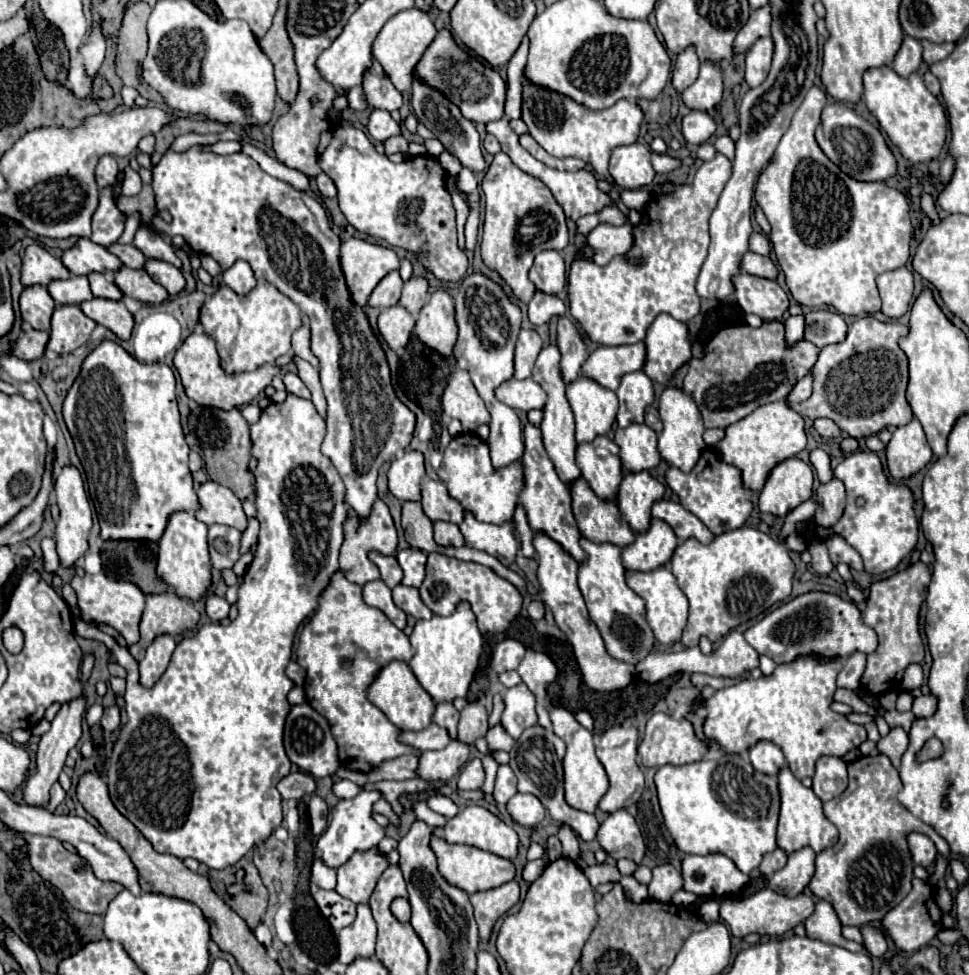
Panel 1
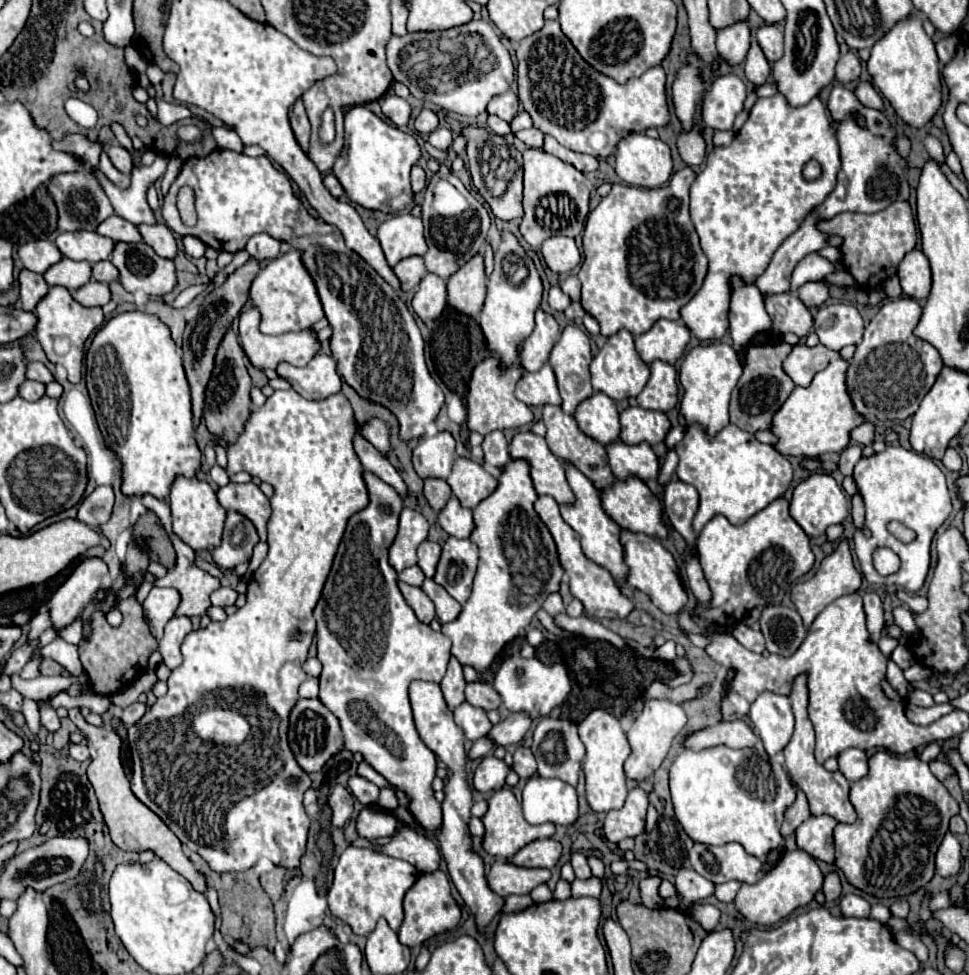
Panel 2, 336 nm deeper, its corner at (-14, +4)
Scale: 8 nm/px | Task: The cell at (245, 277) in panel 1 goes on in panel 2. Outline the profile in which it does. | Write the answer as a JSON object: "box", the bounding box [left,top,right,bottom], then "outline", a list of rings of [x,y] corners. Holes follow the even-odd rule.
{"box":[246,233,280,259],"outline":[[[258,233],[254,237],[250,237],[250,241],[246,243],[246,251],[250,253],[250,257],[254,259],[274,259],[280,253],[280,241],[266,235],[266,233]]]}

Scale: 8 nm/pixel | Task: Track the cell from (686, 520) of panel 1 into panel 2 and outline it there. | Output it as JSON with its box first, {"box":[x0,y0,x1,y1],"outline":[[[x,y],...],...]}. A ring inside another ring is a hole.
{"box":[664,481,698,547],"outline":[[[670,481],[664,491],[664,507],[672,527],[686,539],[690,547],[696,547],[696,535],[692,529],[692,519],[698,511],[696,487],[682,481]]]}

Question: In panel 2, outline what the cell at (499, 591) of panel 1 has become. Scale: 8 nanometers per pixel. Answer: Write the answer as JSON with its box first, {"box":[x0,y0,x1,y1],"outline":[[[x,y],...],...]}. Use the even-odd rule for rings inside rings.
{"box":[434,537,478,603],"outline":[[[448,537],[448,541],[442,547],[442,557],[434,581],[440,583],[458,603],[464,603],[472,591],[476,563],[478,563],[476,543],[468,539]]]}

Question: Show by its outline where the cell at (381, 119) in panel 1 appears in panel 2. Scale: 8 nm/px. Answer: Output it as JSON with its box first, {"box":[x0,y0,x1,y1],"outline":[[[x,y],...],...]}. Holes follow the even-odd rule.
{"box":[380,93,410,127],"outline":[[[386,93],[382,99],[380,99],[380,105],[382,105],[382,113],[398,127],[406,127],[408,119],[410,119],[410,105],[408,101],[400,99],[398,95],[392,95],[392,93]]]}

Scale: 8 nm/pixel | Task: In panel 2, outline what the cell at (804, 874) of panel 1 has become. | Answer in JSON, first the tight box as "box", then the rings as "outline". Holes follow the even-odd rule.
{"box":[796,815,836,863],"outline":[[[810,815],[806,823],[802,823],[796,831],[796,843],[808,855],[822,859],[826,863],[834,863],[834,839],[832,831],[836,827],[836,819],[830,815]]]}

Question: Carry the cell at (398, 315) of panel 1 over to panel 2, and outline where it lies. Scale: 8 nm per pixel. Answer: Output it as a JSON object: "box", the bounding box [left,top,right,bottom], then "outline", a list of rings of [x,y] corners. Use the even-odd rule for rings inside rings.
{"box":[412,273,447,321],"outline":[[[426,273],[412,299],[412,307],[422,321],[440,317],[447,305],[446,281],[434,273]]]}

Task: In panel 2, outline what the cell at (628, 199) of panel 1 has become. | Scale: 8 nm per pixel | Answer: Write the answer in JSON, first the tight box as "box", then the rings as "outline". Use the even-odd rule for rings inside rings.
{"box":[516,21,670,159],"outline":[[[546,21],[546,25],[522,39],[516,45],[516,77],[518,77],[518,97],[526,109],[526,113],[532,117],[534,127],[538,127],[542,133],[548,133],[556,137],[556,141],[572,151],[588,153],[598,159],[606,159],[614,149],[616,143],[632,133],[632,131],[646,131],[648,127],[664,127],[670,119],[668,103],[666,103],[666,91],[664,91],[664,69],[660,65],[648,69],[642,77],[628,79],[624,85],[616,83],[608,75],[602,75],[594,71],[574,49],[570,39],[562,33],[558,21]]]}

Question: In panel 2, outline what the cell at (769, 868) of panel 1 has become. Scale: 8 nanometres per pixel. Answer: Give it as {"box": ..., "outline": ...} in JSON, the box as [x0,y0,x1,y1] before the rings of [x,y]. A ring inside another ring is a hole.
{"box":[782,781,810,837],"outline":[[[792,781],[792,785],[796,789],[796,801],[786,809],[784,823],[782,823],[782,835],[784,837],[788,837],[790,833],[794,833],[796,827],[810,817],[810,807],[808,807],[808,799],[806,799],[804,791],[798,789],[798,785],[794,781]]]}

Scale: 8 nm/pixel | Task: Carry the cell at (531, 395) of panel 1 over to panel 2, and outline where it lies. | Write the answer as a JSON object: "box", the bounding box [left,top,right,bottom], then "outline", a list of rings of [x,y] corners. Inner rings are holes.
{"box":[516,363,560,405],"outline":[[[546,363],[536,373],[526,373],[516,385],[516,397],[526,405],[560,405],[560,393],[556,387],[556,375]]]}

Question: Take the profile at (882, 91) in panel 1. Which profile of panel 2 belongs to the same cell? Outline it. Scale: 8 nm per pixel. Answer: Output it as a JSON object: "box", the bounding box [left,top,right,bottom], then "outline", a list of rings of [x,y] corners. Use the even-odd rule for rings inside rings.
{"box":[868,11,942,127],"outline":[[[918,11],[900,19],[874,47],[868,61],[868,71],[880,93],[892,103],[896,113],[912,127],[924,127],[942,105],[940,61],[932,39],[922,27]]]}

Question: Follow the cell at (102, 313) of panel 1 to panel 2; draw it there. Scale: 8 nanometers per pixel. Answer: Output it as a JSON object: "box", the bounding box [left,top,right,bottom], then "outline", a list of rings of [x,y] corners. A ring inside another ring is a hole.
{"box":[72,279,110,307],"outline":[[[90,279],[82,287],[72,291],[72,297],[84,307],[102,307],[110,301],[110,289],[106,283]]]}

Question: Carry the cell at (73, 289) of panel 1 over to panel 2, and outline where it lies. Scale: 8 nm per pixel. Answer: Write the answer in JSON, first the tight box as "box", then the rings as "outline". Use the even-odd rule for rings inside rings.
{"box":[44,257,92,291],"outline":[[[62,257],[44,273],[48,285],[62,285],[68,291],[74,291],[80,285],[88,283],[90,277],[92,277],[92,267],[88,261],[72,261],[68,257]]]}

